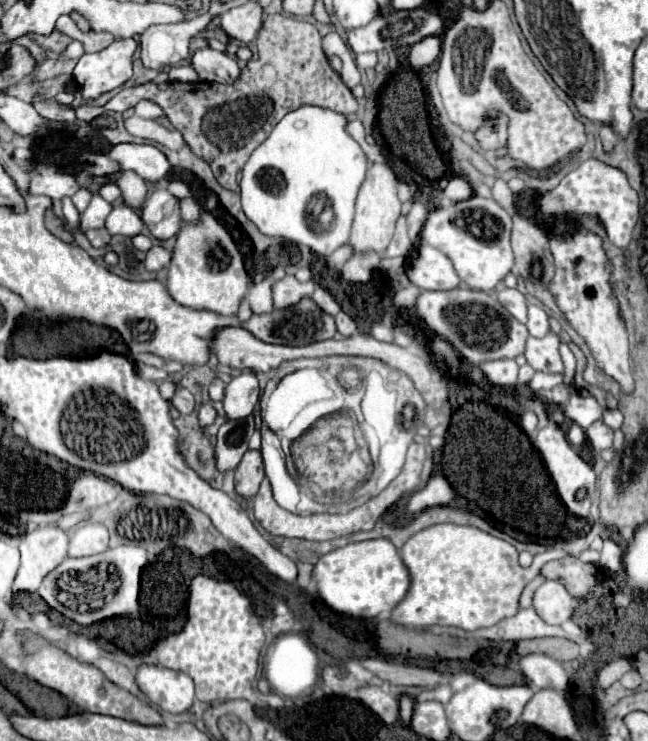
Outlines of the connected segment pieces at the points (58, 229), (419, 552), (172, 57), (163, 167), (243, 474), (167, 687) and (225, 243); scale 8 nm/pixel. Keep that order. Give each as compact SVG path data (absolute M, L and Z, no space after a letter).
M46 210L46 228L48 228L54 236L58 236L60 240L64 240L64 242L68 242L68 244L74 242L74 234L64 228L64 222L62 222L52 210Z
M452 522L432 524L416 532L400 550L404 564L410 570L410 590L406 598L394 608L392 622L408 628L426 628L426 626L456 626L462 630L478 630L498 624L502 618L514 616L518 612L518 600L524 586L536 576L538 566L522 568L518 564L518 550L476 526L460 526Z
M214 4L206 14L190 20L182 20L176 24L156 24L144 30L140 36L144 66L162 70L186 60L190 56L190 38L198 36L206 28L206 24L220 14L220 6L222 4Z
M120 142L120 144L114 144L106 152L106 156L118 162L122 170L132 170L138 176L142 176L146 182L158 182L170 170L168 158L156 146L150 146L150 144Z
M248 450L236 468L236 492L244 498L252 498L258 492L262 480L264 480L262 456L258 450Z
M140 664L136 684L150 698L150 702L160 706L164 712L180 714L186 712L194 702L194 682L182 672L154 664Z
M200 210L198 222L182 222L172 248L166 286L170 296L182 306L202 308L224 316L238 312L238 306L248 290L248 274L232 236L210 212Z

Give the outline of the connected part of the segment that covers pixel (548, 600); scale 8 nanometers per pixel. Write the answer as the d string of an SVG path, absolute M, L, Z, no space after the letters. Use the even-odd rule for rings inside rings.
M546 580L534 594L534 610L548 624L562 624L572 618L576 608L576 598L554 580Z

